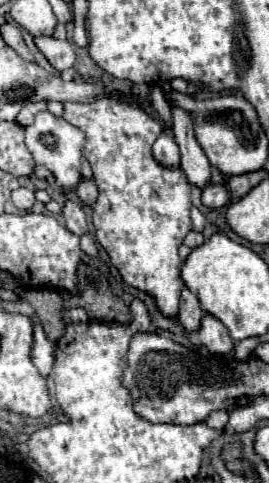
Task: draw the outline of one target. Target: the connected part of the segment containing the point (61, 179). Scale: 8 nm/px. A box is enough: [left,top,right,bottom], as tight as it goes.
[26,111,84,195]

